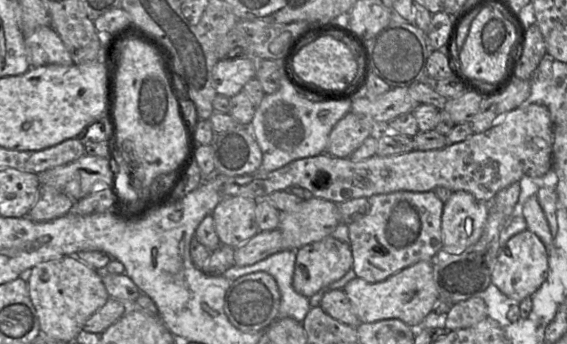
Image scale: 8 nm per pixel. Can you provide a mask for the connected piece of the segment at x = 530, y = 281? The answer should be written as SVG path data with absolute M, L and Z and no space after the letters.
M526 229L512 236L499 250L491 276L491 283L511 301L519 303L531 297L548 277L548 251L540 238Z

